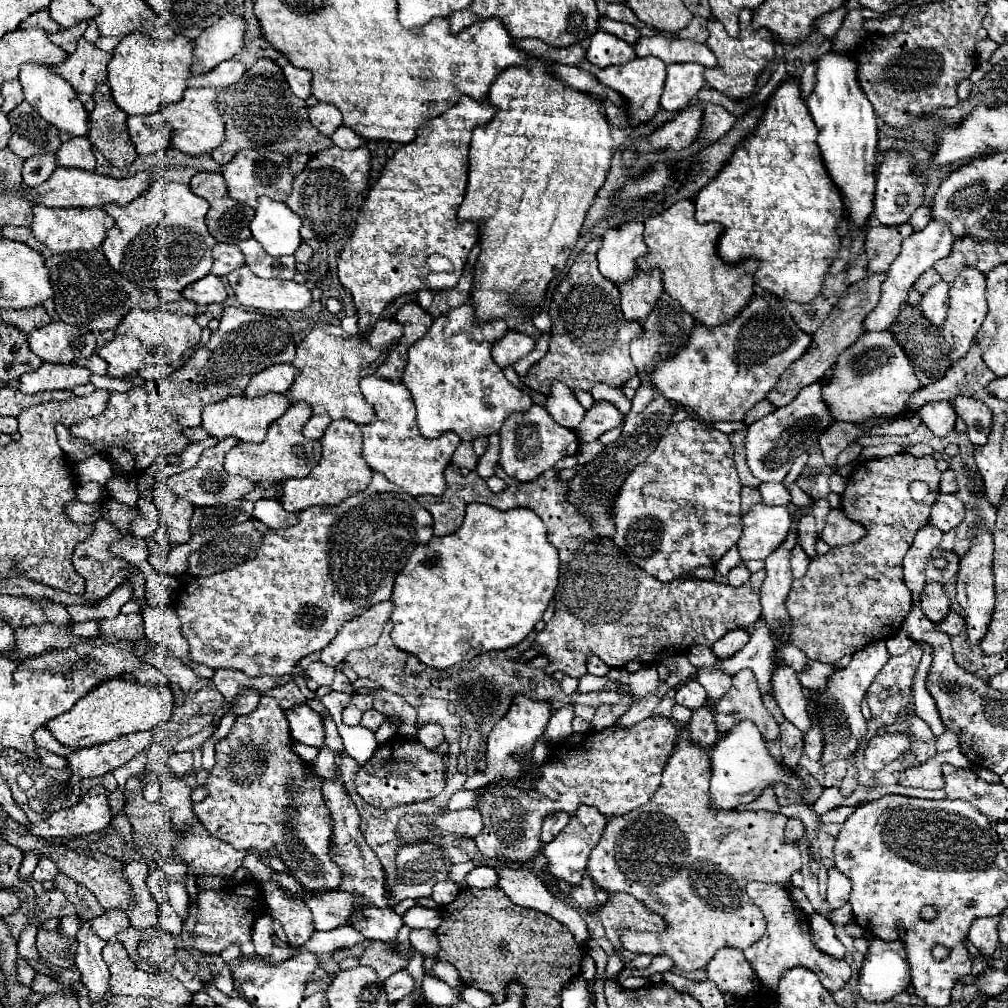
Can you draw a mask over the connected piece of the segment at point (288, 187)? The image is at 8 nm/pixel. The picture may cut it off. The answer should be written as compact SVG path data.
M244 149L236 153L236 157L224 167L224 179L228 185L228 193L232 199L246 203L250 207L258 205L258 197L266 195L274 201L286 201L286 197L292 193L292 173L286 157L280 157L280 153L272 151L260 151L260 149Z

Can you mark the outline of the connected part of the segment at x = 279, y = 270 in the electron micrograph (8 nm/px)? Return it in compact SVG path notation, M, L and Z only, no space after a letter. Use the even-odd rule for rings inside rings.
M246 239L242 243L238 243L238 247L242 249L244 257L246 257L246 265L262 279L294 279L294 271L296 271L296 257L288 255L288 257L270 257L262 245L258 245L258 241L254 239Z

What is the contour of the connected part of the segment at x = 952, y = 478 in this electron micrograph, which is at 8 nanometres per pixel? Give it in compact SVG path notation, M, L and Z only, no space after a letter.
M952 469L942 473L942 481L940 481L940 491L942 493L956 493L958 491L958 481L956 481L956 473Z

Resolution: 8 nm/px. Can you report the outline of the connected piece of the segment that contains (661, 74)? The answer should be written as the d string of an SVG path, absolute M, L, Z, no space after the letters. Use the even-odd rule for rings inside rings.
M636 57L634 61L624 63L624 65L604 67L596 73L596 77L602 85L614 89L616 93L620 93L628 101L628 111L620 111L609 101L604 103L605 115L607 119L610 119L610 123L614 123L618 127L628 127L628 125L638 125L638 123L650 121L656 115L656 111L660 107L664 79L666 79L666 63L656 57Z

